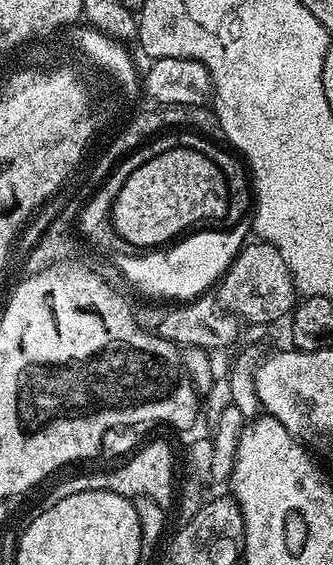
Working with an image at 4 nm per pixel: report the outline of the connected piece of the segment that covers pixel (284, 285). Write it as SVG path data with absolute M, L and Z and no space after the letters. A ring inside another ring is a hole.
M259 239L244 245L215 286L214 296L225 313L233 313L249 326L263 327L268 327L271 321L280 321L283 317L285 320L298 301L296 283L282 255L273 245Z

